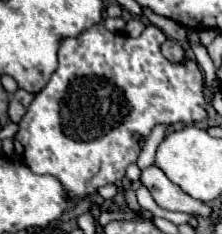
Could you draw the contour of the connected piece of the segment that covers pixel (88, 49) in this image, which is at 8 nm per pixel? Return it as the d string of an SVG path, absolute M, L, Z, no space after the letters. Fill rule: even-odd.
M94 24L92 28L84 30L82 34L78 36L72 36L72 38L62 38L60 40L60 56L58 56L58 68L56 72L52 74L50 82L46 84L44 90L40 90L32 104L28 106L28 112L24 114L24 118L18 122L18 132L16 132L16 140L24 146L24 160L28 164L28 168L34 172L34 174L50 174L54 178L60 180L60 184L64 186L64 190L68 192L68 198L74 198L74 200L84 200L86 196L92 196L98 192L98 188L106 186L106 184L116 184L118 182L118 174L120 174L120 180L124 178L124 172L126 172L126 166L136 162L138 154L140 154L140 144L134 140L134 134L142 134L142 136L148 136L150 130L154 128L154 124L162 122L162 124L174 124L174 122L192 122L192 120L204 120L206 118L206 110L204 110L204 74L200 70L200 66L196 62L190 62L190 60L184 60L184 64L170 64L162 54L160 54L160 42L164 42L164 34L160 28L156 26L148 26L138 38L132 38L128 34L114 34L110 30L106 30L104 24Z

